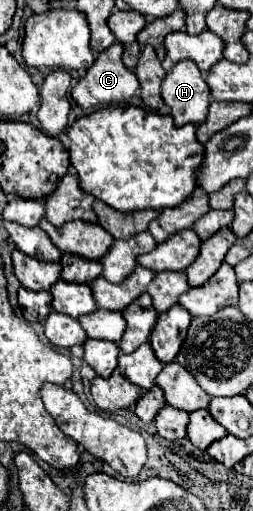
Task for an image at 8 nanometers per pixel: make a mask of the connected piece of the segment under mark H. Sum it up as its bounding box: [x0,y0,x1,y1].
[162,60,210,126]

